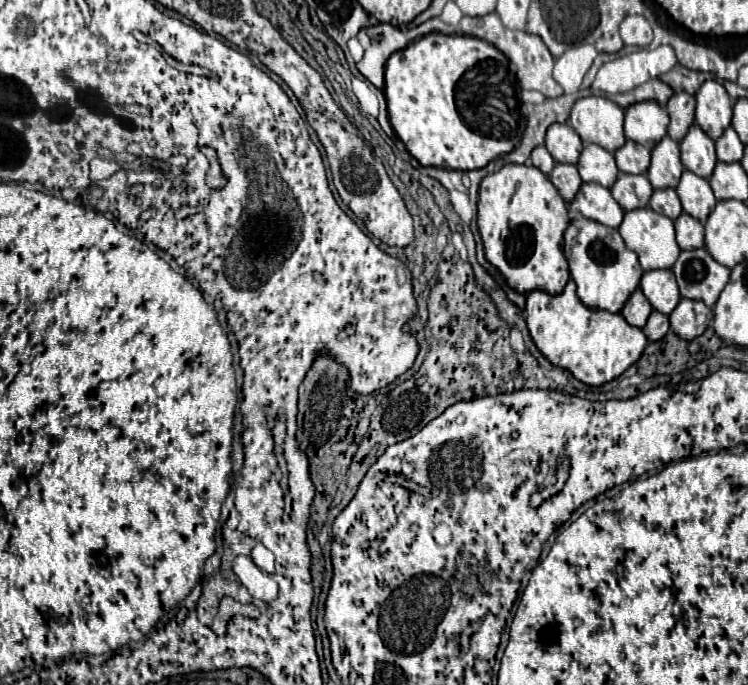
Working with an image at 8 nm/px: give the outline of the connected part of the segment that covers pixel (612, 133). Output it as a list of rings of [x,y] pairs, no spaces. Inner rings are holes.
[[[580,98],[570,112],[570,126],[584,144],[598,144],[608,152],[624,146],[624,110],[608,98]]]

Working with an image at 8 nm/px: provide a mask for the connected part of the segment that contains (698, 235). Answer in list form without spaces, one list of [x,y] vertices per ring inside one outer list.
[[[680,214],[674,220],[674,226],[676,226],[676,240],[682,250],[704,248],[704,226],[696,218]]]

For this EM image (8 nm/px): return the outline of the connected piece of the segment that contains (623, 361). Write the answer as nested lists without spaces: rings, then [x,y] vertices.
[[[572,280],[558,296],[550,296],[540,290],[530,292],[526,296],[526,326],[536,348],[548,362],[572,372],[576,380],[588,386],[602,386],[618,378],[624,370],[640,360],[648,344],[644,332],[630,326],[622,314],[586,308],[578,300]]]

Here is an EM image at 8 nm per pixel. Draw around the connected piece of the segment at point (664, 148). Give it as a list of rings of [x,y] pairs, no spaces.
[[[664,136],[660,144],[652,150],[652,164],[648,168],[648,178],[656,190],[676,188],[684,166],[680,162],[680,148],[670,136]]]

